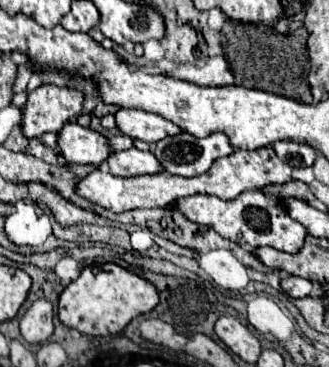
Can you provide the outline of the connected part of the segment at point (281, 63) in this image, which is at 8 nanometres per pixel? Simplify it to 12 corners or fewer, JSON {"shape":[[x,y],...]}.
{"shape":[[226,19],[236,85],[312,103],[308,33]]}

